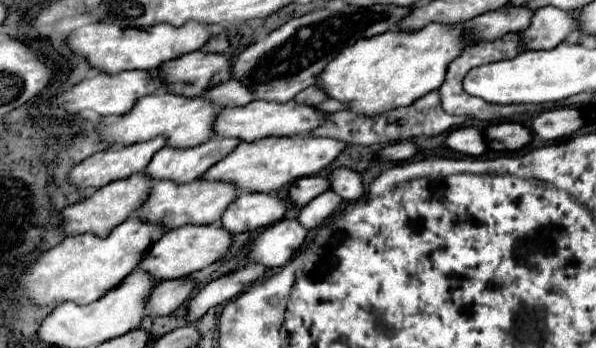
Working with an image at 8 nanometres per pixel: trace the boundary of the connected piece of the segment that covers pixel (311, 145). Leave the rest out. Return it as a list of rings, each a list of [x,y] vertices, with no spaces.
[[[268,136],[256,142],[242,142],[232,154],[228,154],[224,160],[214,164],[204,178],[206,180],[224,180],[236,184],[240,190],[250,192],[278,192],[280,188],[296,182],[304,176],[314,176],[322,172],[326,166],[336,160],[344,148],[346,142],[336,142],[332,138],[312,138],[312,136]]]

